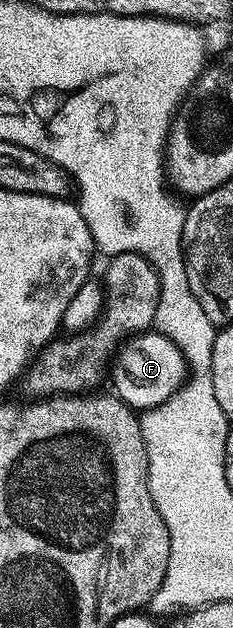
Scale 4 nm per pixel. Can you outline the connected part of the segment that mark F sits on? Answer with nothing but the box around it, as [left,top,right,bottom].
[111,331,187,411]

